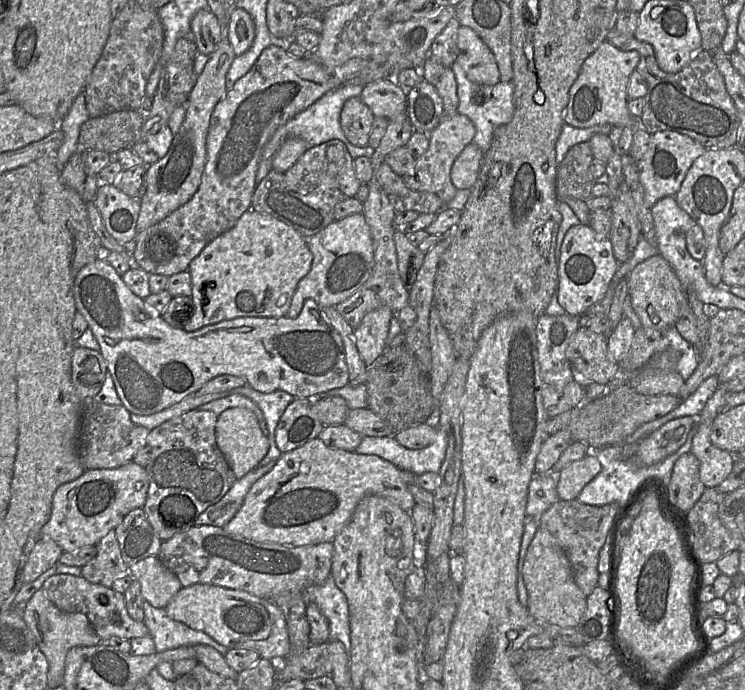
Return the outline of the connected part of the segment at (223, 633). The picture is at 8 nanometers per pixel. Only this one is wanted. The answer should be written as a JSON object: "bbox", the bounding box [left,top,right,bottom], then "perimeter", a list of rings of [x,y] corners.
{"bbox":[164,583,290,663],"perimeter":[[[198,583],[182,587],[164,609],[170,618],[205,632],[229,649],[252,649],[260,658],[275,663],[289,653],[290,641],[285,617],[270,599],[257,597],[243,590]]]}

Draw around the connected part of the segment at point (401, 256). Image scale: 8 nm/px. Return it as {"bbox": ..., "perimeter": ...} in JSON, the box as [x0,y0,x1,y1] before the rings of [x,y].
{"bbox":[394,229,425,289],"perimeter":[[[397,229],[394,233],[394,242],[397,252],[398,271],[403,284],[409,289],[416,280],[421,268],[425,253],[412,244],[407,235]]]}

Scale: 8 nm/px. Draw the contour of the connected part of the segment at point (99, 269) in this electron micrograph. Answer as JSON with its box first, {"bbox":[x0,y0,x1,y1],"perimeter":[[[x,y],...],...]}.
{"bbox":[73,253,349,416],"perimeter":[[[105,253],[78,272],[73,293],[77,311],[85,317],[88,328],[99,342],[121,404],[133,415],[147,416],[160,412],[224,374],[244,378],[247,385],[259,392],[282,390],[295,398],[319,398],[317,396],[341,388],[349,381],[342,338],[313,299],[304,302],[295,318],[237,317],[188,332],[168,324],[144,298],[136,295],[106,260]]]}

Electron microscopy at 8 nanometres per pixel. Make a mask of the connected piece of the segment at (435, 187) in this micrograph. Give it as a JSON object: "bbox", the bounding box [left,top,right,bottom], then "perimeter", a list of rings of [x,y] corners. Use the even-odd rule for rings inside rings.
{"bbox":[403,115,476,207],"perimeter":[[[464,115],[444,116],[438,125],[428,134],[429,147],[415,160],[413,170],[403,176],[404,184],[413,191],[434,193],[441,198],[446,207],[454,198],[457,189],[451,181],[451,169],[454,161],[464,148],[472,143],[476,130],[473,123]]]}

